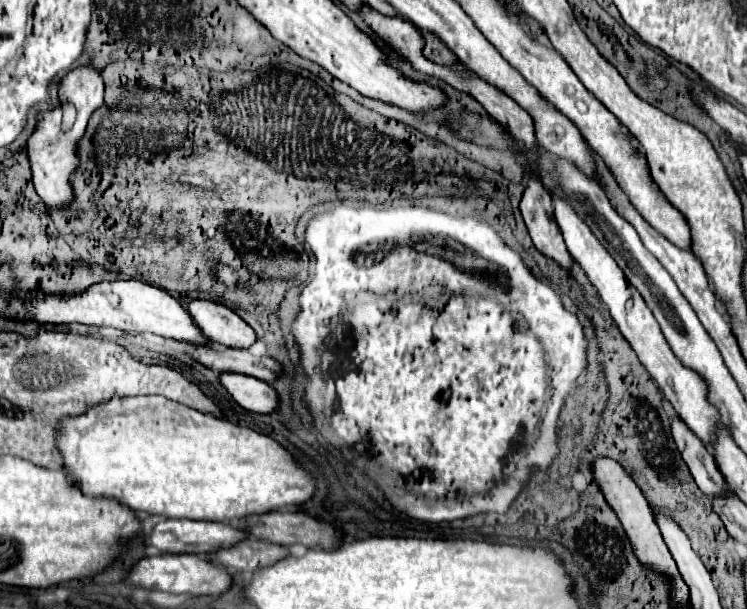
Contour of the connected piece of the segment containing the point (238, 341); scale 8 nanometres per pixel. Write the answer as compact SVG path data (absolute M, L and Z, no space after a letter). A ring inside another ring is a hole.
M194 300L186 308L204 336L212 342L230 348L250 348L256 342L254 330L226 306L206 300Z

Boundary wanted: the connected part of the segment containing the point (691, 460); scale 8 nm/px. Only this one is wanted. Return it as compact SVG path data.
M678 416L670 418L670 428L672 438L682 454L682 460L688 464L690 474L694 476L700 490L706 496L716 496L724 488L728 488L716 462L712 460L712 454L704 448L704 444L700 444L700 440L696 440L696 434L692 434L692 430L684 424L684 420L680 420Z

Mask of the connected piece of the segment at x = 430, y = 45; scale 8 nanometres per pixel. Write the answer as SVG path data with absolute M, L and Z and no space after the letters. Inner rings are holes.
M420 30L420 34L424 36L424 48L422 48L422 52L424 52L424 56L428 60L432 60L436 64L442 64L442 66L452 66L452 64L460 62L456 58L456 54L436 36L436 32L424 32L424 30Z

